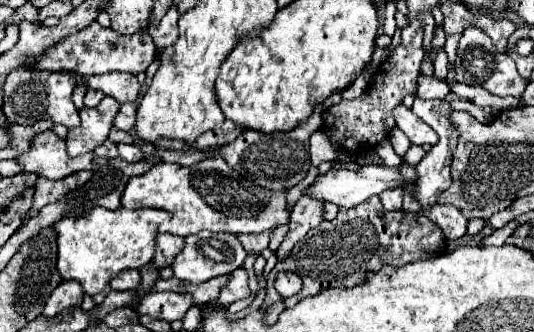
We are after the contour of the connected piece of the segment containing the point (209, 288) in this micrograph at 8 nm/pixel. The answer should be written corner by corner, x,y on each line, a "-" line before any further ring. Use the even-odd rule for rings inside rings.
221,276
221,278
213,278
209,282
203,282
199,286
189,286
185,282
179,284
179,292
189,292
195,300
197,306
205,306
205,304
211,304
219,298
219,292
223,286
227,286
229,282
229,276

